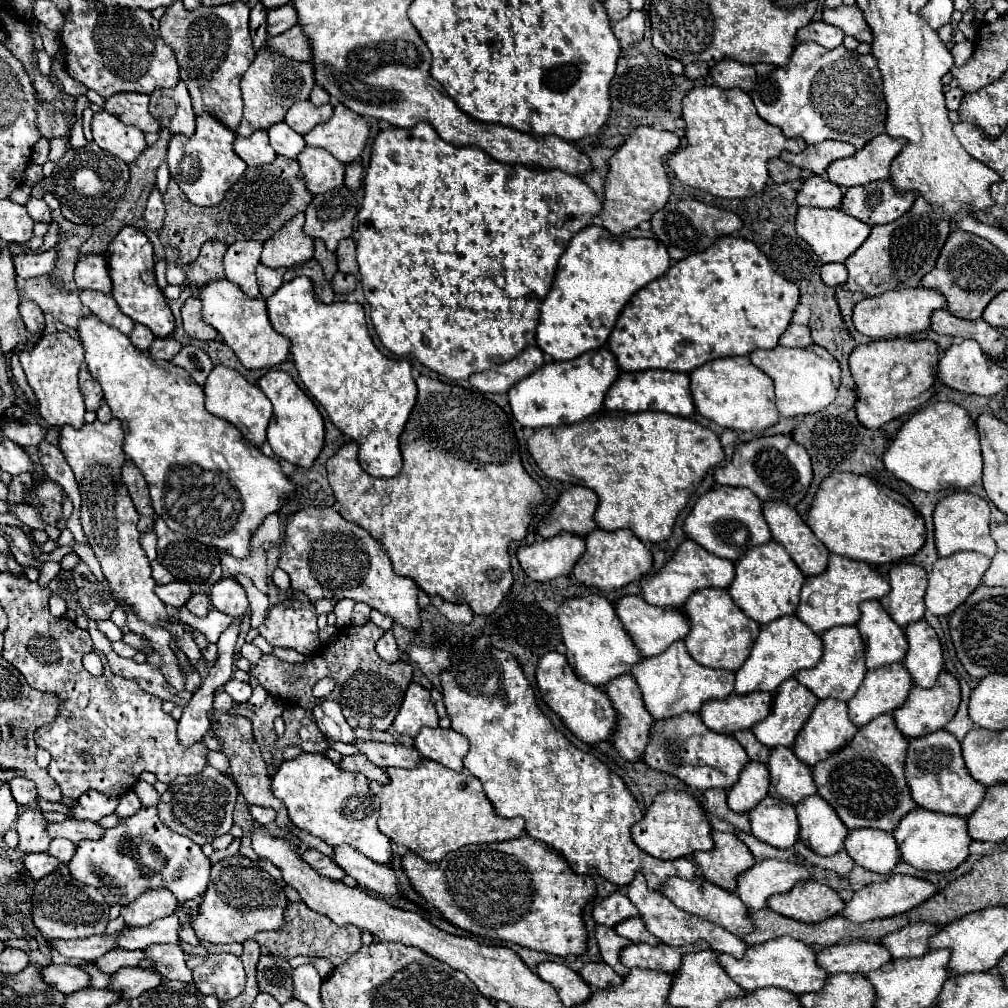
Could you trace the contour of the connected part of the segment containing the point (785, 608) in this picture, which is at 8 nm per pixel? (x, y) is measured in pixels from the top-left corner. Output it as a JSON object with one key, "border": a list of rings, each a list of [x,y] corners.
{"border":[[[770,541],[766,545],[754,547],[746,551],[734,565],[736,565],[736,577],[728,593],[732,595],[734,603],[746,615],[750,615],[750,619],[758,621],[760,625],[766,625],[778,617],[796,613],[800,601],[800,589],[806,577],[802,575],[802,571],[796,567],[788,551],[780,543]]]}

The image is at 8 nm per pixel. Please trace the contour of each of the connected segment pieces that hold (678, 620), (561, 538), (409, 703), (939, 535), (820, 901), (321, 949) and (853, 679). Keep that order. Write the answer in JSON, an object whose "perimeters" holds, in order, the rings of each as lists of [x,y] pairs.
{"perimeters":[[[[628,595],[628,597],[622,597],[618,599],[616,603],[616,613],[624,625],[624,629],[632,635],[634,643],[638,645],[640,653],[644,657],[654,657],[654,655],[660,655],[662,651],[666,651],[674,641],[680,641],[688,635],[688,629],[690,629],[690,623],[688,619],[680,613],[680,611],[674,611],[670,607],[656,607],[656,605],[650,605],[646,603],[642,597],[636,597],[636,595]]],[[[562,533],[554,539],[542,539],[518,549],[518,561],[524,573],[538,581],[552,581],[570,575],[574,563],[584,555],[586,543],[578,535]]],[[[410,683],[404,703],[394,719],[394,731],[406,733],[410,737],[416,737],[420,727],[438,727],[438,715],[432,705],[428,689],[424,689],[418,683]]],[[[956,491],[940,499],[934,509],[934,527],[936,527],[934,531],[936,549],[940,557],[948,557],[958,551],[978,551],[988,557],[996,555],[996,543],[990,535],[990,507],[982,497],[974,493]]],[[[800,881],[792,891],[770,897],[768,907],[802,923],[820,923],[832,915],[838,915],[844,909],[844,901],[824,883]]],[[[292,903],[286,907],[286,923],[280,931],[262,931],[256,935],[256,941],[270,949],[272,955],[280,957],[296,957],[296,955],[308,955],[308,957],[326,957],[336,967],[342,965],[354,951],[362,947],[360,943],[362,931],[358,927],[338,927],[334,921],[328,921],[324,915],[318,915],[316,911],[310,911],[304,903]]],[[[832,627],[830,631],[824,631],[822,635],[824,641],[824,655],[820,659],[820,663],[814,669],[802,669],[798,671],[798,675],[794,675],[802,685],[806,685],[818,699],[838,699],[838,701],[848,701],[850,697],[856,695],[856,691],[860,689],[860,683],[866,675],[866,649],[864,649],[864,641],[860,637],[858,627]]]]}

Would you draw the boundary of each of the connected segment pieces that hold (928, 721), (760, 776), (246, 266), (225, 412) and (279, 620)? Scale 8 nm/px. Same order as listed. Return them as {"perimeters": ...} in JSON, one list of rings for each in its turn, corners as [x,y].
{"perimeters":[[[[942,671],[938,677],[938,683],[932,689],[922,689],[922,687],[914,685],[908,695],[908,701],[894,711],[894,719],[896,719],[898,729],[908,739],[914,739],[914,737],[928,735],[930,731],[944,729],[944,725],[956,715],[958,705],[960,705],[960,685],[958,685],[956,677],[952,677],[948,671]]],[[[746,763],[738,783],[728,791],[728,807],[736,813],[752,811],[766,795],[770,787],[770,771],[764,763]]],[[[236,241],[228,247],[224,255],[224,271],[226,279],[236,283],[246,295],[258,297],[258,283],[256,283],[256,265],[260,263],[262,243],[260,241]]],[[[216,365],[208,379],[206,379],[206,385],[204,385],[204,393],[206,393],[206,409],[220,417],[220,419],[226,419],[228,423],[236,425],[244,437],[248,437],[254,445],[262,445],[262,441],[266,439],[266,427],[272,419],[272,403],[270,399],[262,393],[260,387],[248,383],[238,371],[234,369],[228,369],[228,367],[222,367],[222,365]]],[[[288,599],[274,605],[258,631],[272,647],[290,647],[302,655],[320,649],[316,609],[310,601]]]]}

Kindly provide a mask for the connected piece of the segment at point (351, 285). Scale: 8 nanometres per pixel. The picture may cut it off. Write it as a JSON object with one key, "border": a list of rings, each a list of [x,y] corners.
{"border":[[[336,273],[334,275],[334,279],[332,279],[332,289],[336,291],[336,293],[342,293],[342,295],[348,295],[348,293],[352,293],[354,289],[356,289],[356,277],[354,275],[346,275],[346,273]]]}

